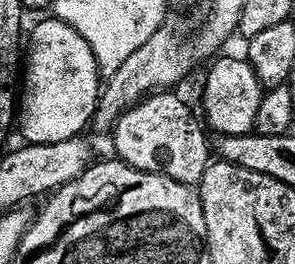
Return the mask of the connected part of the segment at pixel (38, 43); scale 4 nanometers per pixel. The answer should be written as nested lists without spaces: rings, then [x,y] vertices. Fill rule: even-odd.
[[[49,19],[40,21],[28,36],[28,55],[20,84],[21,139],[27,144],[55,144],[79,135],[82,127],[91,123],[100,95],[98,63],[88,42],[71,24]]]

